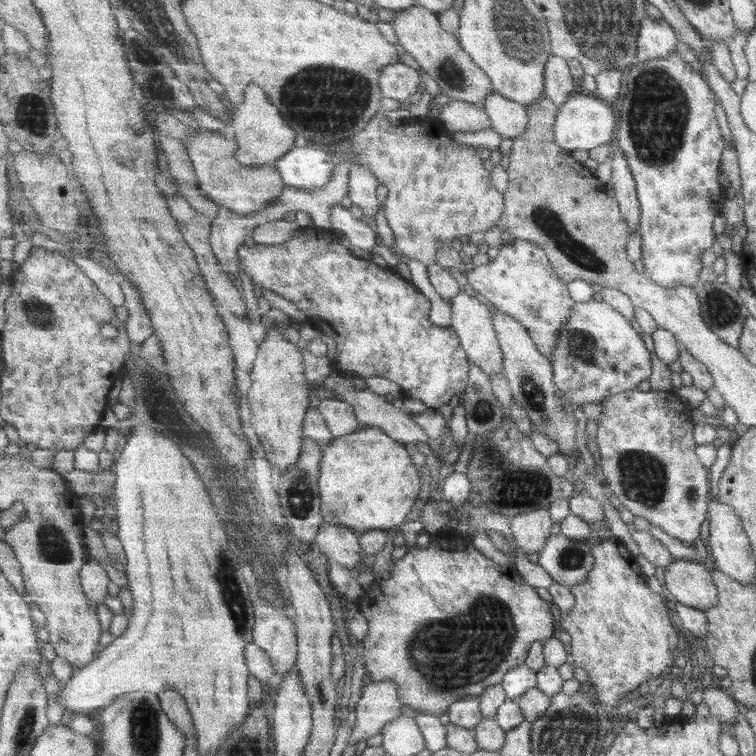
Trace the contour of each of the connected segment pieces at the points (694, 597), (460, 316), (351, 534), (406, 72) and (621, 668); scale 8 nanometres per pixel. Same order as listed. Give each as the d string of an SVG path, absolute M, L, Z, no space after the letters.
M675 560L664 573L665 587L677 602L703 611L716 605L717 587L701 564Z
M460 292L451 299L451 307L452 325L455 327L470 363L479 366L490 378L493 375L504 375L505 363L503 362L502 346L499 344L497 330L495 330L494 316L489 311L487 304L482 304L472 294Z
M324 521L316 543L328 560L335 561L347 569L358 568L361 560L369 560L363 555L359 534L343 524Z
M397 63L386 66L380 78L380 87L385 98L393 98L399 102L408 100L419 92L421 70L411 68L411 65Z
M613 537L594 540L593 551L594 569L585 582L570 586L576 603L571 612L561 615L560 622L563 630L571 636L571 661L587 672L591 689L597 692L604 708L613 710L625 694L649 681L653 672L669 670L680 650L681 639L678 630L675 630L676 626L671 624L673 614L667 609L664 597L649 588L645 574L641 574L639 564L631 558L623 543Z

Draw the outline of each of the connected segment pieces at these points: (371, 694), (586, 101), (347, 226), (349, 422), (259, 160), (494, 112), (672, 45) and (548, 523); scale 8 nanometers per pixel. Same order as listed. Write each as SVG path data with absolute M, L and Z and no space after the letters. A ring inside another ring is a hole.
M367 680L361 698L355 706L357 715L355 740L366 740L381 735L388 722L401 716L399 687L394 680Z
M582 89L575 91L577 96L572 94L569 100L560 107L558 114L558 120L555 123L555 137L559 146L562 146L564 150L593 150L597 146L603 146L603 144L611 145L613 140L613 132L617 128L617 116L608 104L603 104L601 100L591 98L591 96L583 96Z
M336 204L332 210L332 224L333 230L343 233L346 239L350 241L354 247L358 247L367 251L371 256L375 254L373 248L379 246L380 244L378 235L375 230L371 228L371 226L368 226L365 223L364 218L355 218L349 209L342 207L340 204Z
M334 398L323 399L317 409L325 417L334 438L357 432L363 427L350 403Z
M251 84L247 88L245 100L232 109L232 121L234 139L239 143L237 157L238 161L245 166L271 165L280 158L286 156L291 149L295 148L295 130L290 123L283 118L277 106L267 98L263 88Z
M491 93L482 107L492 120L492 129L501 137L519 138L525 135L530 125L528 107L520 102L505 98L502 94Z
M645 17L638 36L639 62L667 58L677 50L680 41L675 29L664 19Z
M549 509L521 513L511 518L511 522L512 542L521 546L528 554L540 553L545 548L554 526Z

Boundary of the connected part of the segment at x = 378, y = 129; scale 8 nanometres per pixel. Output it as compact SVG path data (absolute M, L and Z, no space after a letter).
M385 112L377 113L371 120L370 124L367 125L366 129L361 130L359 134L351 140L351 142L345 142L352 147L354 154L356 154L356 165L366 166L369 170L375 173L380 184L388 186L389 194L384 202L384 216L388 221L395 238L395 250L399 255L405 259L415 259L419 262L424 262L427 266L431 266L438 262L438 248L440 244L451 244L455 238L459 236L470 234L474 232L487 232L494 228L496 224L501 220L506 211L506 198L502 192L496 189L494 182L492 181L491 171L486 167L485 161L479 158L479 154L475 151L475 148L471 145L465 145L459 143L453 137L451 137L452 132L449 132L444 128L444 125L437 118L420 118L415 122L405 121L402 125L391 124L385 115Z

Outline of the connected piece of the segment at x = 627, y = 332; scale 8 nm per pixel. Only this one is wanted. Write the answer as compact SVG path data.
M605 301L576 302L569 322L559 331L559 341L553 351L553 379L559 388L560 396L573 412L580 412L587 402L602 404L605 398L625 391L637 389L641 382L650 380L653 372L653 355L639 332L631 326L623 314Z

